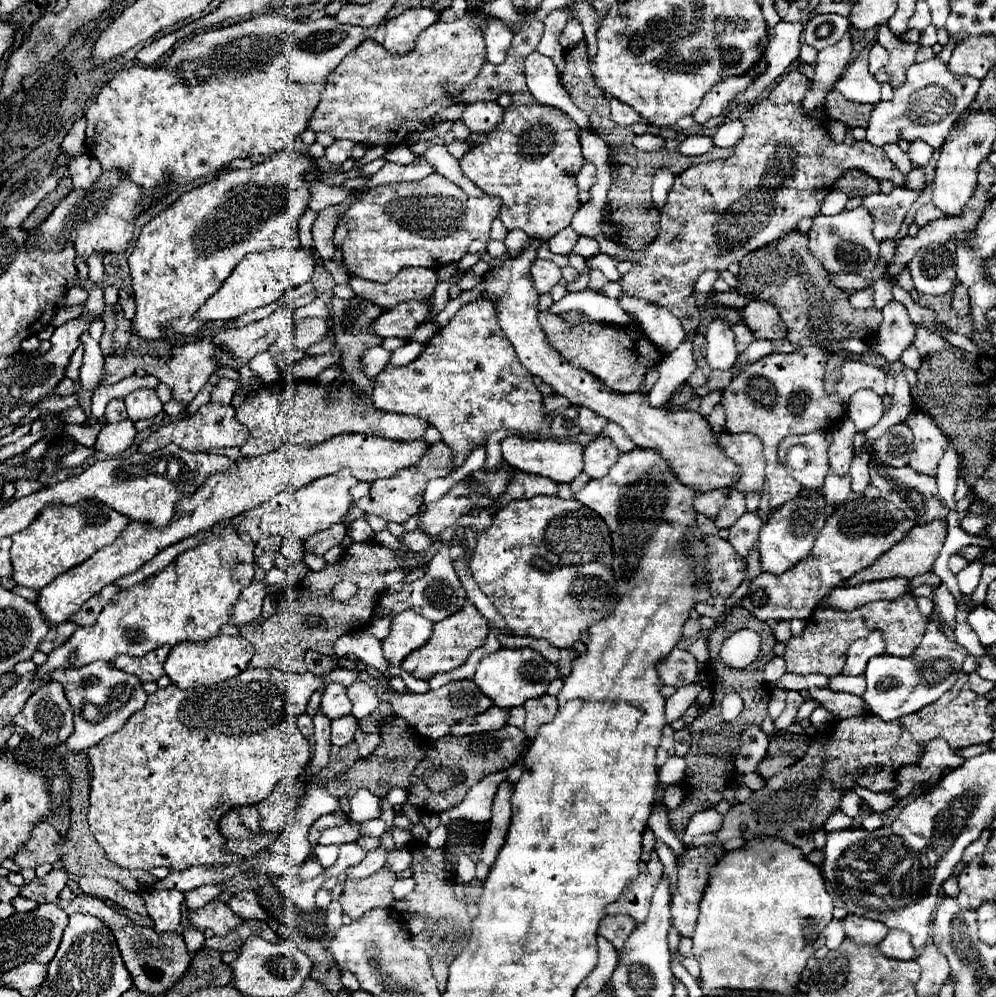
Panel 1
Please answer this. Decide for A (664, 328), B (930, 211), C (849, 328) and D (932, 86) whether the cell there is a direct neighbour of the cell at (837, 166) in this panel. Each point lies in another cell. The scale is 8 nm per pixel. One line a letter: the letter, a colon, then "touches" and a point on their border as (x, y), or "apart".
A: touches (662, 307)
B: apart
C: touches (766, 244)
D: touches (872, 144)

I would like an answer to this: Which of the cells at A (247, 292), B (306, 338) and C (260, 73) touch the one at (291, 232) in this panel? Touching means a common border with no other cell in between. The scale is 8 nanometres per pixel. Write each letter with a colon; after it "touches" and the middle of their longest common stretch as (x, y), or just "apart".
A: touches (230, 274)
B: apart
C: touches (279, 151)

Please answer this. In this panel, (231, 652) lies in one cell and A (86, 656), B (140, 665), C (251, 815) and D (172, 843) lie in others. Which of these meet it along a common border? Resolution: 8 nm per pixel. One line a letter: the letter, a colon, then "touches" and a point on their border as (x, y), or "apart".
A: touches (196, 641)
B: touches (165, 661)
C: apart
D: touches (210, 685)

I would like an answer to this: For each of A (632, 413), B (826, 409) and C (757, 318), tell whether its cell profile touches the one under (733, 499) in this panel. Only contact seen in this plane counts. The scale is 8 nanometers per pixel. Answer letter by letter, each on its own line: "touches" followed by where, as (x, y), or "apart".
A: touches (714, 488)
B: apart
C: apart

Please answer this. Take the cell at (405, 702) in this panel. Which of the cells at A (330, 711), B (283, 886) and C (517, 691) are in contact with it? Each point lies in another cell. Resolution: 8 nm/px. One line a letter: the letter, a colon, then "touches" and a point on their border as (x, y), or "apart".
A: touches (339, 682)
B: apart
C: touches (482, 691)

